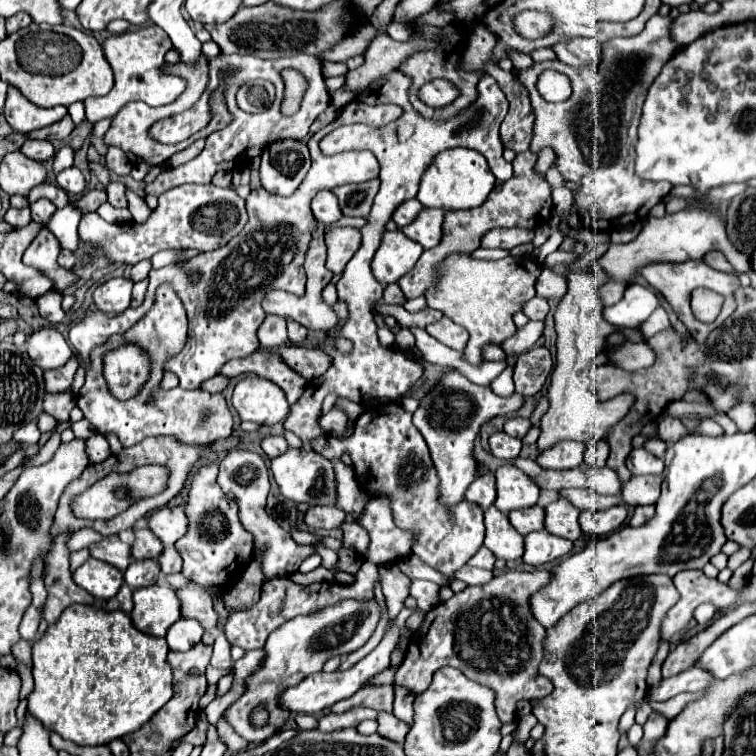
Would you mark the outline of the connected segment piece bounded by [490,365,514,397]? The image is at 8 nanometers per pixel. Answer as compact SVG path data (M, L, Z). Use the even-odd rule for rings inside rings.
M508 365L508 367L490 383L490 387L494 389L496 395L502 395L502 397L504 397L504 395L506 395L506 397L510 395L510 391L512 391L512 371L514 371L512 365Z

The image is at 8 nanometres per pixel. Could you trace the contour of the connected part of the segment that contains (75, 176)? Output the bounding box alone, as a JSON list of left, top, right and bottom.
[58,167,86,193]

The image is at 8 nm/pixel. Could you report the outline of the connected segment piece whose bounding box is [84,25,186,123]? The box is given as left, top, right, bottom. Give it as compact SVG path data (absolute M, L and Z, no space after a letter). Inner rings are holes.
M156 25L138 29L138 31L126 31L122 35L112 35L102 45L104 57L108 59L112 71L114 71L114 89L104 97L86 99L86 119L90 123L96 123L104 117L114 117L126 103L130 101L144 101L150 107L160 107L176 101L182 91L186 89L186 81L174 75L162 73L162 65L166 63L164 55L172 49L170 37Z

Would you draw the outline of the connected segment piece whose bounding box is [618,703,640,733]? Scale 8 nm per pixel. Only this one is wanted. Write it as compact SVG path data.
M640 703L638 705L632 705L624 715L622 715L622 719L620 719L620 723L618 723L618 727L620 727L620 733L626 733L632 725L634 725L634 715L636 715L636 709L640 707Z

